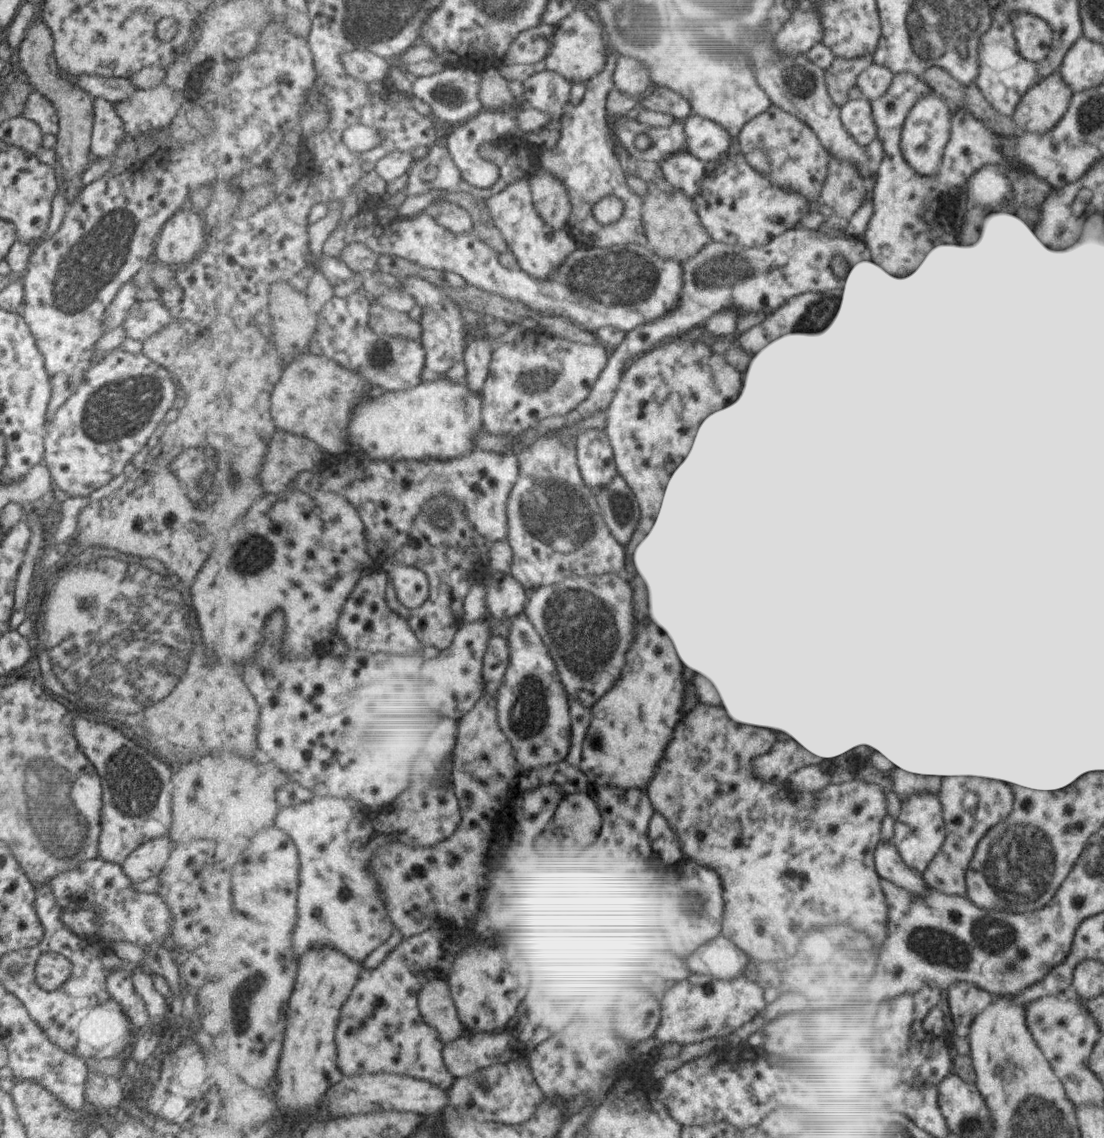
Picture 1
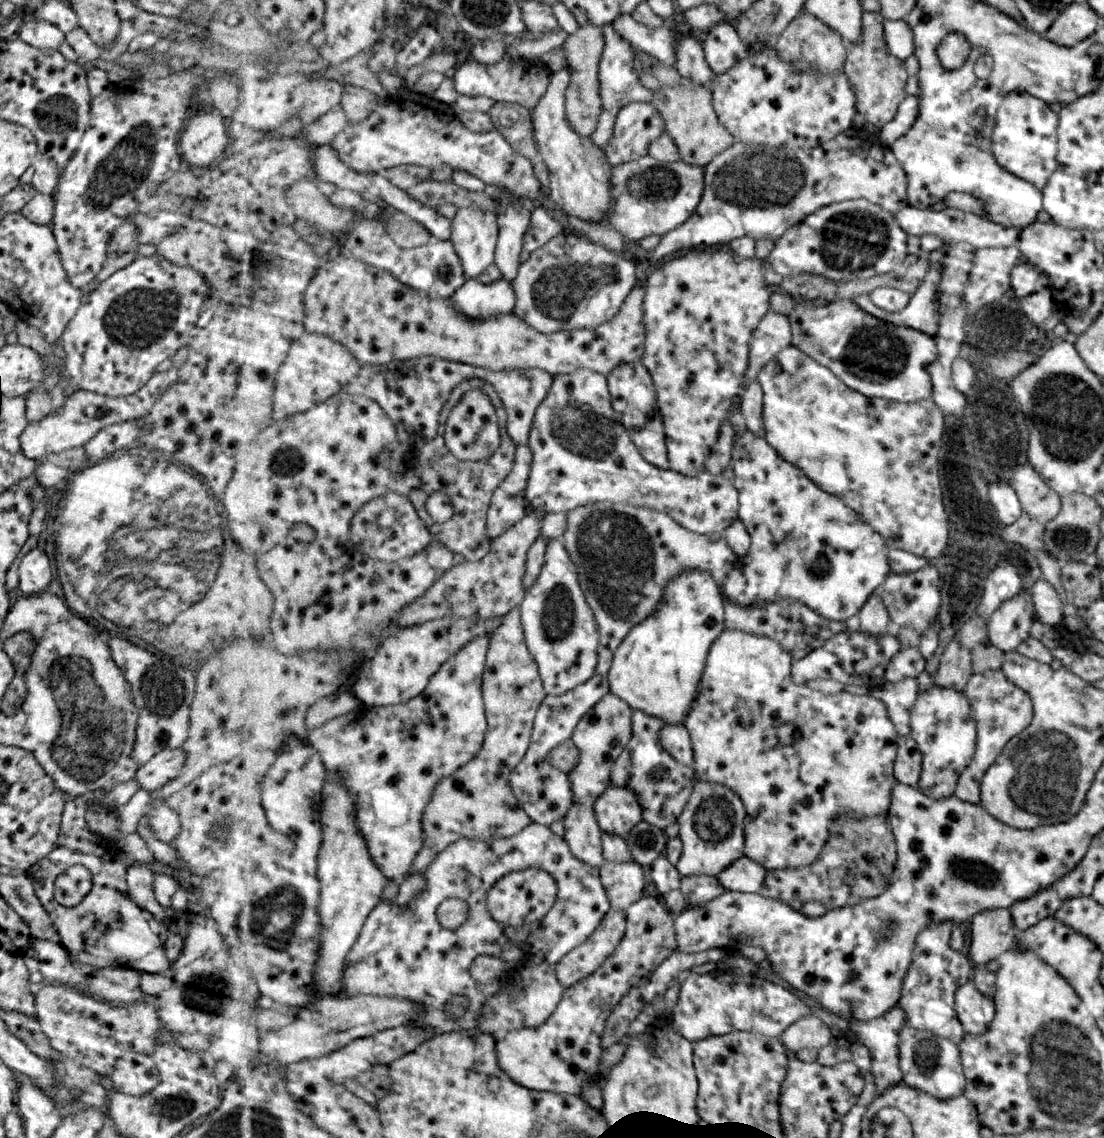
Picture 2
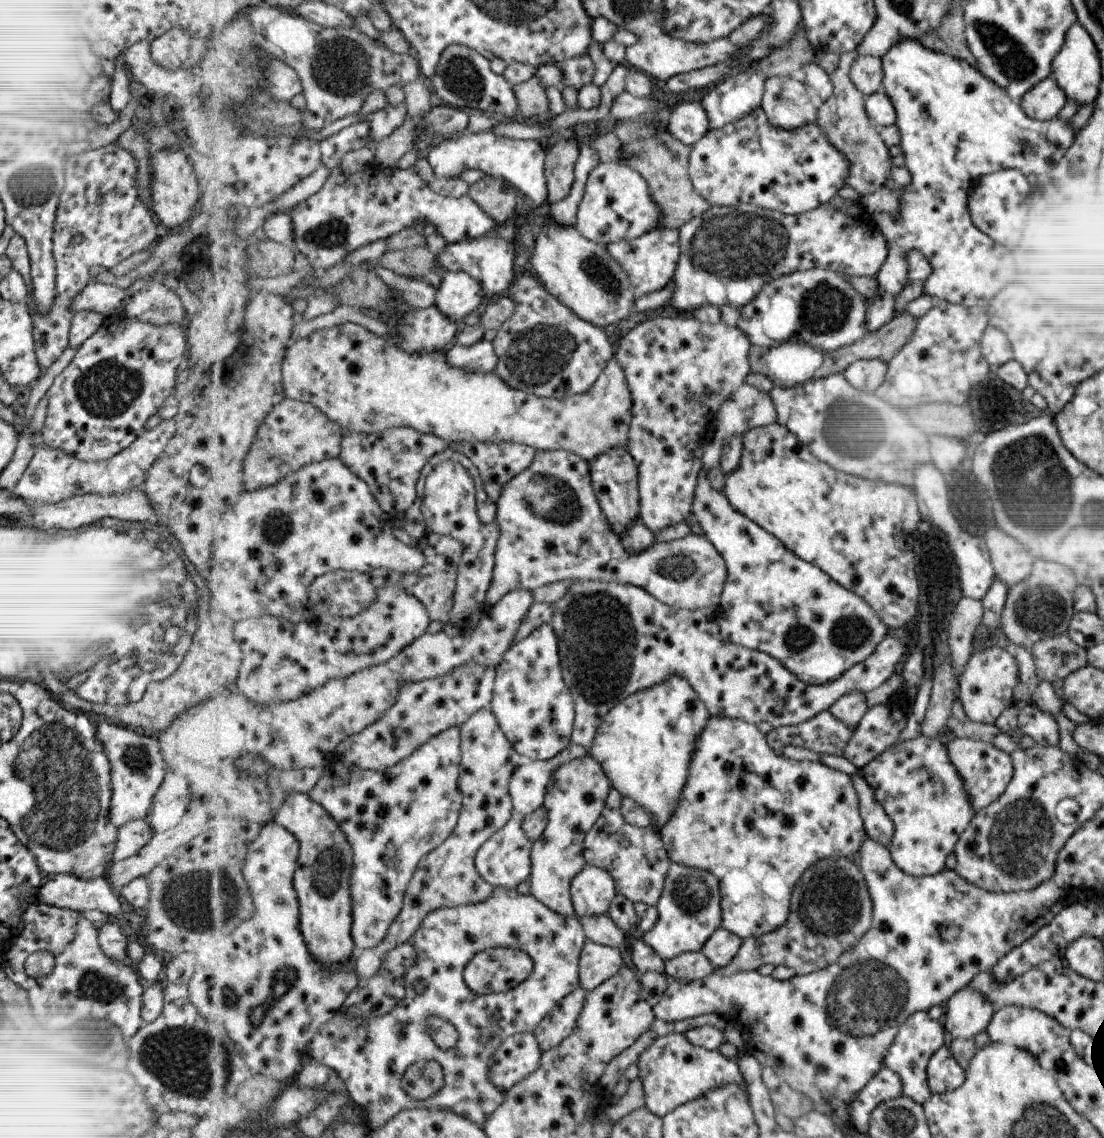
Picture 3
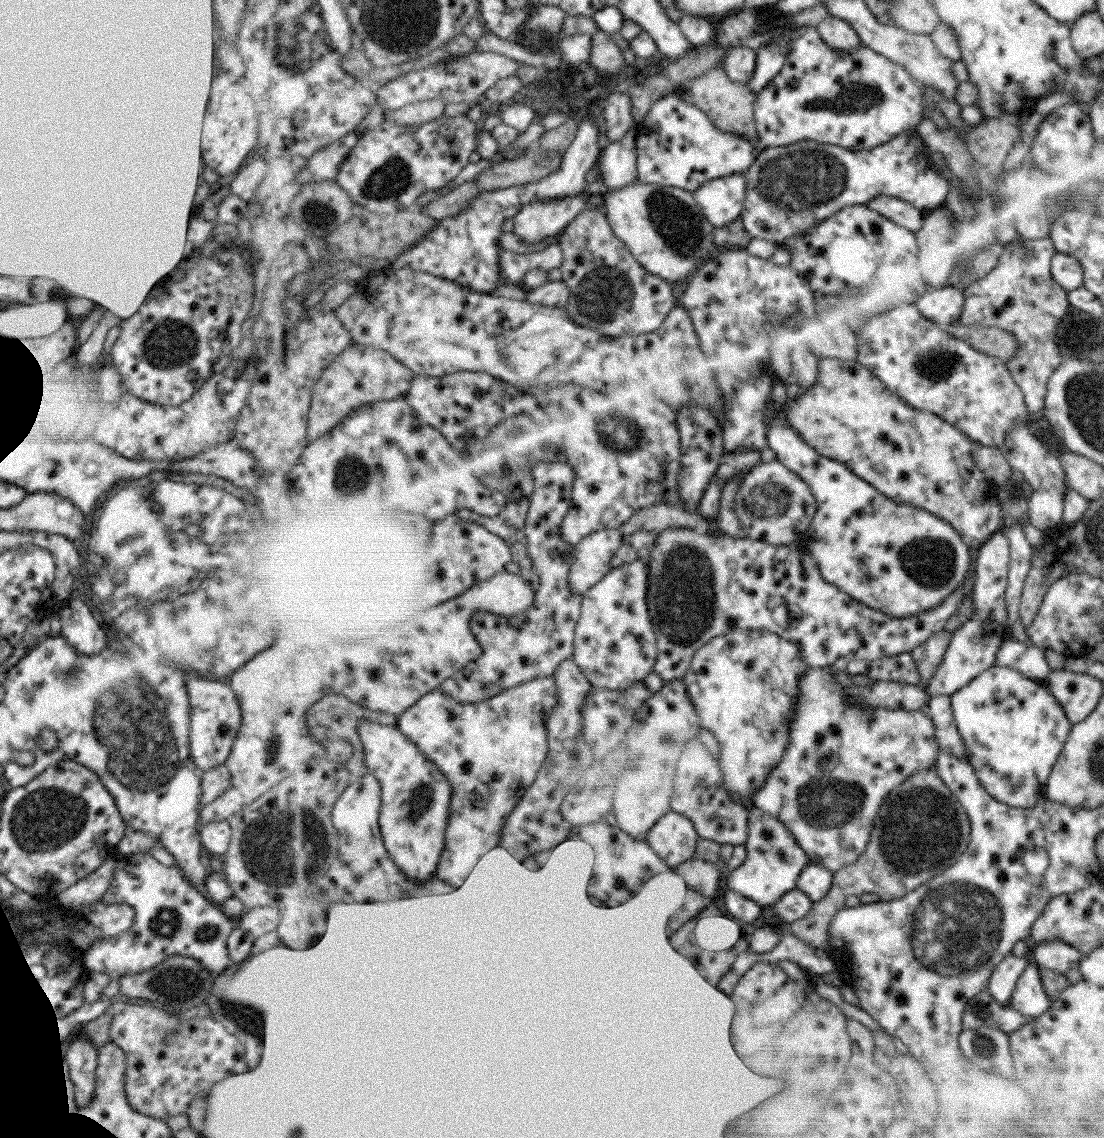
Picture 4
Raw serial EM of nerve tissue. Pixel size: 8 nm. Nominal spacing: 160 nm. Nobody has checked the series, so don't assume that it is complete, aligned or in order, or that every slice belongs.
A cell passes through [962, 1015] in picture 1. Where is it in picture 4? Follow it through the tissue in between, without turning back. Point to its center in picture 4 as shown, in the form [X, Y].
[1055, 955]

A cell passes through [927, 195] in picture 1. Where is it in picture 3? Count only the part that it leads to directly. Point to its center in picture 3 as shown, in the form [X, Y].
[954, 125]

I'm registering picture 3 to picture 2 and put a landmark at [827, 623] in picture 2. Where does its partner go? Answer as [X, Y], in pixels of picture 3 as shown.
[798, 693]

